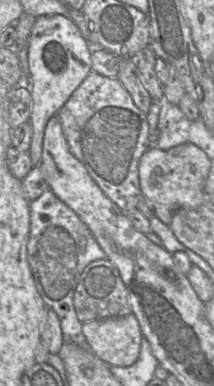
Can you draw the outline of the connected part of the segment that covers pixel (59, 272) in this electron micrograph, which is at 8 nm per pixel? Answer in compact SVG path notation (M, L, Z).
M51 189L30 202L27 258L38 293L60 319L64 342L92 351L82 332L82 322L77 317L73 297L85 267L95 260L107 258L107 255L88 226Z

